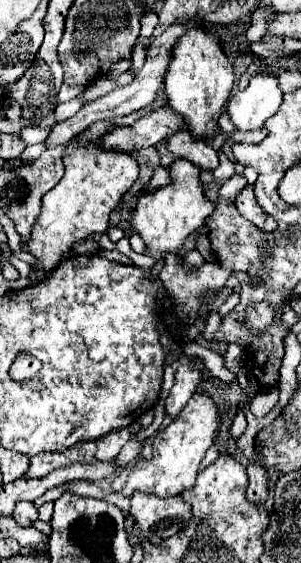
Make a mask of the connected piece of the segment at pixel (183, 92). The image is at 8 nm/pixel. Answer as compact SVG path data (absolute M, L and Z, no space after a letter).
M193 27L191 31L187 29L183 39L179 39L175 47L173 61L165 77L165 93L169 99L169 107L177 115L183 115L183 121L195 139L207 139L219 131L217 119L223 113L223 105L231 97L233 85L233 65L223 53L223 47L217 43L217 37L203 27Z

